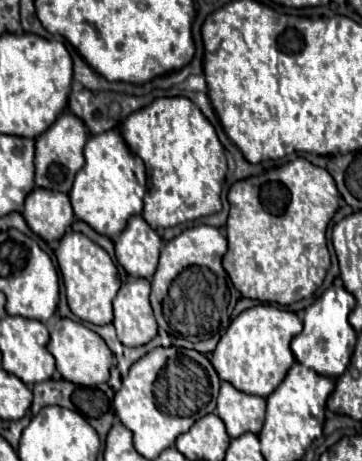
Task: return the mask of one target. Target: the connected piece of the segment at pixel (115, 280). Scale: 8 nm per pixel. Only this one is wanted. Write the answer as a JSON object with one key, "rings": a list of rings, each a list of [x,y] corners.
{"rings":[[[65,233],[59,241],[59,249],[55,251],[57,255],[57,263],[63,275],[63,285],[67,289],[67,301],[71,311],[93,325],[107,325],[113,321],[113,299],[119,291],[119,275],[117,275],[117,267],[111,261],[111,257],[107,255],[107,251],[103,247],[99,247],[97,243],[93,243],[89,237],[85,237],[83,233]]]}

